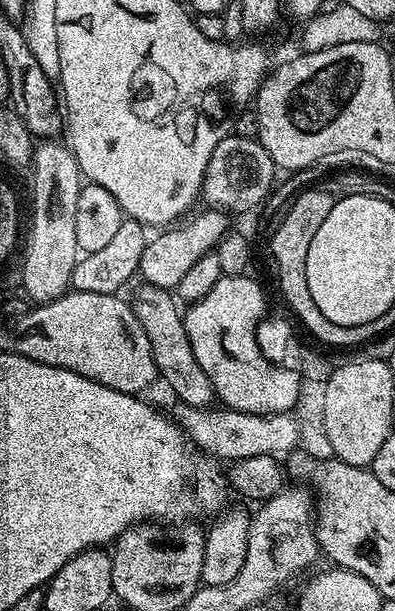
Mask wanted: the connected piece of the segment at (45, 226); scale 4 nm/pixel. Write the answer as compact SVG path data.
M44 140L35 147L32 155L33 166L32 224L22 264L22 284L25 297L31 303L41 304L59 298L71 289L72 268L78 263L80 257L76 244L76 200L82 191L84 179L78 172L78 165L69 145L56 140Z

